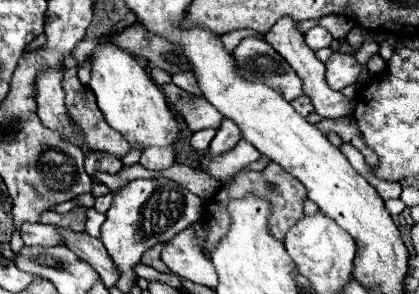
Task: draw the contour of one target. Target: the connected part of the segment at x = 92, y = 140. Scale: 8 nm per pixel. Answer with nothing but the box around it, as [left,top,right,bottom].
[64,75,130,159]

